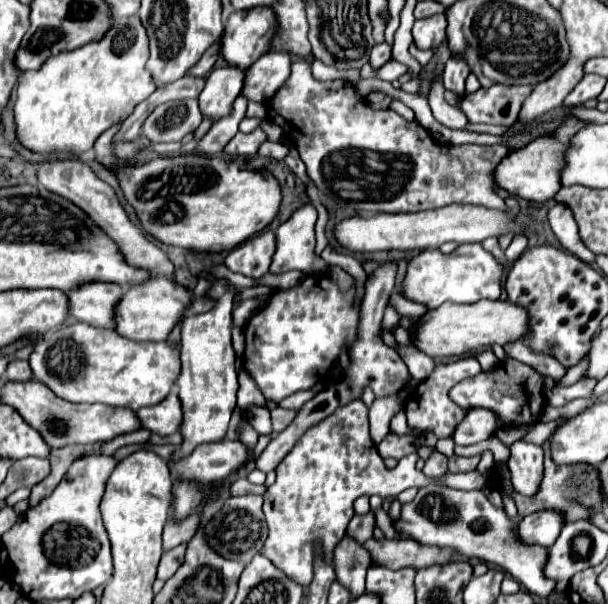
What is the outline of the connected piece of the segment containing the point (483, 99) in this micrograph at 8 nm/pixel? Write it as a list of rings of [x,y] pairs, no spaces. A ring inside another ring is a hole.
[[[490,86],[478,88],[472,94],[464,94],[460,110],[478,124],[502,124],[512,126],[518,118],[522,102],[530,96],[534,86]]]

